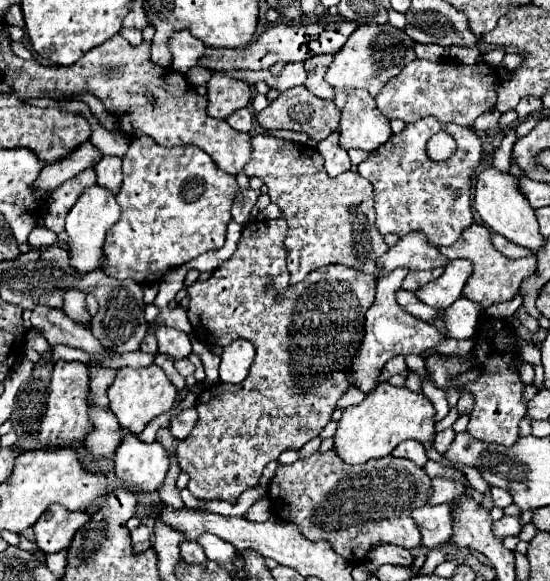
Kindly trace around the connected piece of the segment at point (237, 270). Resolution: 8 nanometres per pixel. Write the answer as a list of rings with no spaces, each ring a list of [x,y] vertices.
[[[277,218],[277,220],[271,220],[271,222],[263,222],[263,220],[253,220],[249,222],[245,228],[243,228],[243,234],[241,234],[241,240],[237,244],[237,250],[235,254],[225,260],[215,272],[213,276],[207,280],[207,282],[195,282],[193,286],[187,288],[187,294],[189,294],[189,310],[187,310],[187,316],[189,316],[189,322],[193,326],[193,336],[203,342],[205,346],[213,348],[213,346],[225,347],[229,345],[233,340],[242,338],[243,340],[249,340],[257,354],[255,354],[255,366],[251,366],[251,374],[247,376],[247,380],[243,380],[241,384],[215,384],[215,386],[209,386],[205,388],[199,398],[197,398],[197,412],[199,412],[199,422],[197,426],[193,428],[193,432],[179,442],[177,446],[177,458],[179,458],[179,466],[183,472],[189,474],[189,492],[201,500],[227,500],[227,502],[235,502],[241,492],[245,492],[247,488],[253,488],[257,486],[259,478],[261,478],[261,472],[263,468],[267,466],[267,462],[271,460],[277,460],[281,452],[285,450],[299,450],[305,442],[309,442],[311,438],[315,438],[323,426],[329,422],[333,410],[335,410],[335,404],[337,400],[343,396],[343,392],[349,388],[349,382],[345,378],[345,374],[341,372],[355,356],[359,344],[361,344],[361,338],[363,338],[363,318],[365,318],[365,312],[367,308],[373,304],[375,300],[375,276],[373,274],[365,274],[365,272],[355,272],[353,268],[347,268],[347,266],[341,266],[341,264],[329,264],[325,268],[317,268],[313,274],[309,274],[309,278],[305,278],[303,282],[295,284],[295,286],[289,286],[287,280],[289,278],[279,278],[283,274],[287,274],[287,262],[285,262],[285,246],[283,246],[283,240],[285,240],[285,234],[287,234],[287,222],[283,218]]]

